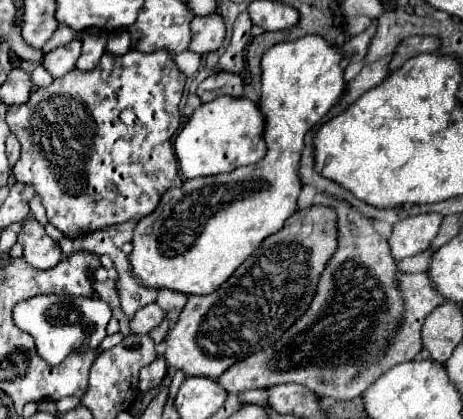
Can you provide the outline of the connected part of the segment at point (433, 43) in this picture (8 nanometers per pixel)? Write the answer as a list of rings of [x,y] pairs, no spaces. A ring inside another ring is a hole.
[[[411,36],[397,46],[389,68],[399,70],[411,56],[417,56],[423,52],[437,52],[437,50],[439,50],[439,40],[435,40],[435,36]]]

